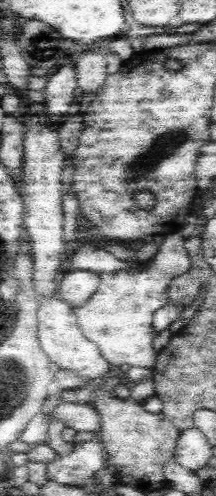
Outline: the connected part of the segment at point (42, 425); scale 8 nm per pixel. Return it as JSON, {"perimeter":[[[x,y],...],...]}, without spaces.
{"perimeter":[[[63,401],[61,405],[57,405],[57,409],[53,411],[53,415],[45,415],[43,411],[39,415],[35,415],[25,433],[21,435],[21,441],[29,443],[29,445],[37,445],[37,443],[47,443],[49,441],[49,435],[47,435],[47,429],[49,429],[49,423],[57,419],[61,423],[65,423],[65,427],[73,427],[75,431],[83,433],[83,431],[99,431],[101,429],[101,417],[97,413],[95,407],[91,405],[83,405],[83,403],[69,403],[69,401]]]}

